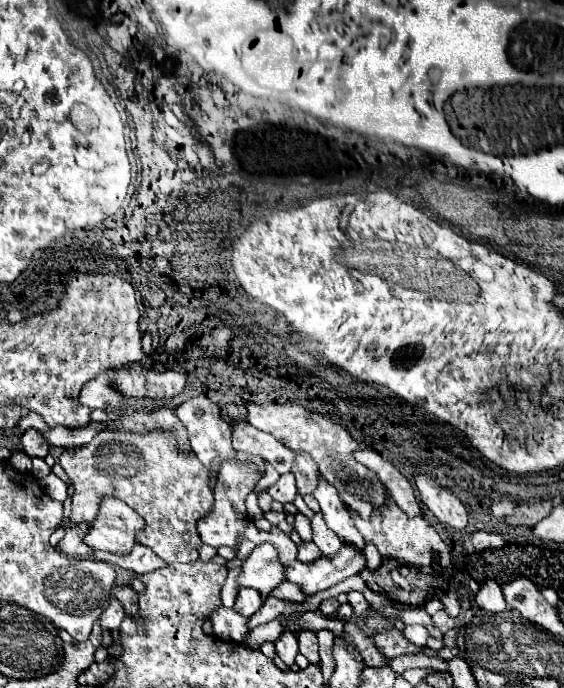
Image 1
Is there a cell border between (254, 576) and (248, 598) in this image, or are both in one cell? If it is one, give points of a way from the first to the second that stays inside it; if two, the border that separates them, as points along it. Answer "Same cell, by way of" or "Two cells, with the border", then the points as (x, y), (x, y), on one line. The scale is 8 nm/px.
Two cells, with the border (241, 587), (255, 588), (258, 592), (260, 592), (260, 594), (262, 595), (262, 599), (265, 601)

